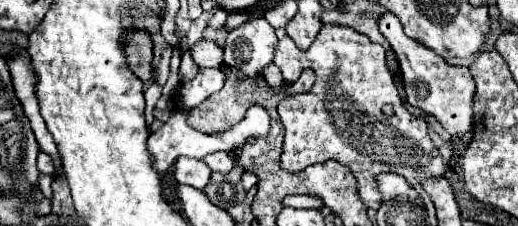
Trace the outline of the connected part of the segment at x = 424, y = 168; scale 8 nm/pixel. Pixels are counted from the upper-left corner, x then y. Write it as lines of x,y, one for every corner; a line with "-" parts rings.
322,24
314,44
306,52
298,50
298,46
294,44
294,40
290,40
284,28
278,28
276,36
278,36
278,48
276,48
274,64
280,68
280,72
288,82
296,82
298,74
302,74
302,70
306,68
312,68
316,72
316,82
310,92
284,98
278,104
278,114
286,130
284,150
280,156
282,170
302,172
310,164
336,160
352,170
358,182
360,200
374,210
380,206
380,192
374,180
378,172
402,174
410,182
410,186
418,186
422,180
428,180
428,178
444,176
446,162
440,156
438,148
430,148
432,144
428,144
432,142
428,138
428,124
424,122
424,118
416,118
406,110
404,102
398,96
394,78
388,70
386,52
380,44
372,42
366,34
360,34
354,28
342,26
342,24

